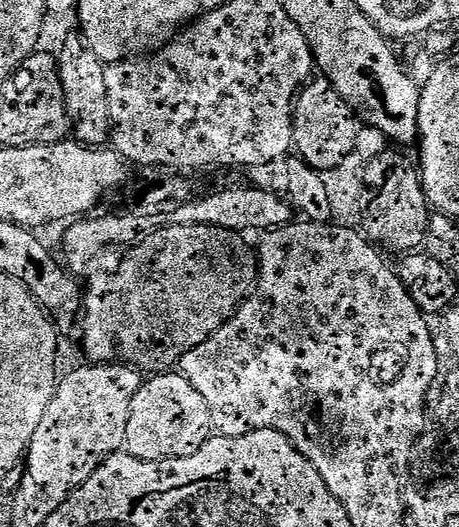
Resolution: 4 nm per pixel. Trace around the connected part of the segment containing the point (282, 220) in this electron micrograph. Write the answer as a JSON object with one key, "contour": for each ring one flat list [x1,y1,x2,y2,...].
{"contour":[[222,189,219,193,210,193,207,197,198,197,195,201,186,201,183,205,175,204,175,225,207,225,217,229,227,229,235,235,243,235,249,229,269,231,279,229,281,225,291,224,296,213,285,196,277,197,266,189]]}

